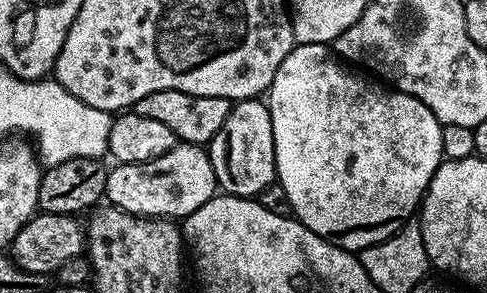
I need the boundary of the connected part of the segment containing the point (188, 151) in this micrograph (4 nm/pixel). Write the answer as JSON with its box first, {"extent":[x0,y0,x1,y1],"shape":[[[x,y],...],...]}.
{"extent":[104,143,218,219],"shape":[[[178,143],[166,155],[142,163],[113,164],[108,170],[104,197],[115,209],[133,213],[135,217],[183,219],[190,216],[202,203],[217,196],[218,186],[214,167],[203,145]]]}

